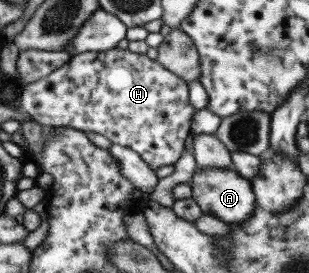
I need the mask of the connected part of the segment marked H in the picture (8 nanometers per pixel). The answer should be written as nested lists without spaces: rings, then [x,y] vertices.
[[[117,47],[79,53],[46,78],[22,85],[19,106],[40,125],[68,126],[83,132],[98,132],[113,144],[133,149],[154,172],[158,167],[175,164],[180,159],[196,111],[189,100],[188,82],[162,67],[156,60],[149,59],[146,54]]]

